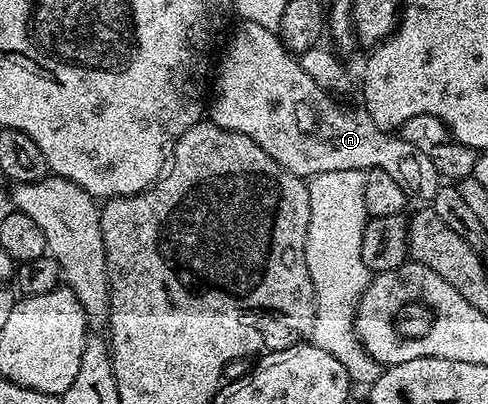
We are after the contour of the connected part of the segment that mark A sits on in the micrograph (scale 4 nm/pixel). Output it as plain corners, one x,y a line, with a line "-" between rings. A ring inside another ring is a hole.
244,21
238,22
229,44
225,47
225,56
217,67
217,80
211,83
211,98
207,103
208,118
228,131
238,131
263,149
283,169
302,177
331,173
332,171
363,171
372,168
383,169
399,184
399,189
410,200
428,200
429,174
431,175
431,157
429,152
401,139
400,134
386,133
376,127
371,117
363,109
344,107
333,95
315,85
311,77
300,67
298,60
281,44
276,30

